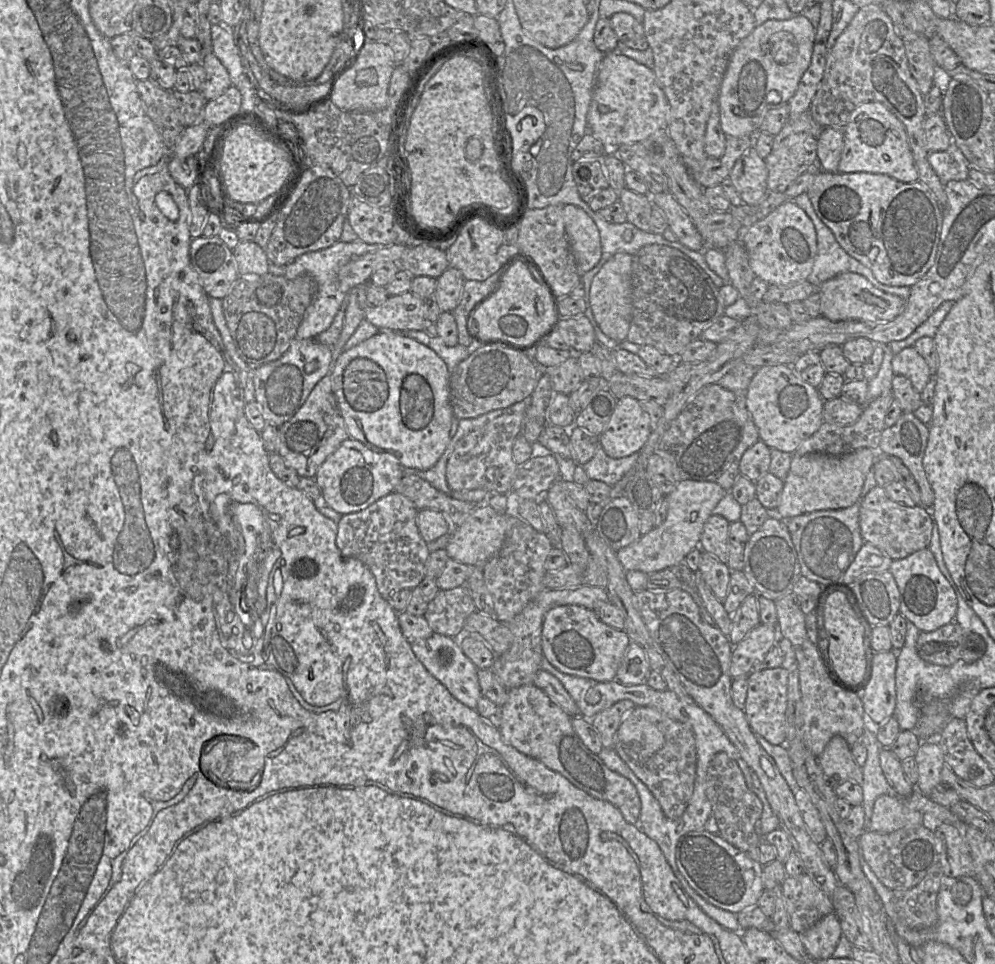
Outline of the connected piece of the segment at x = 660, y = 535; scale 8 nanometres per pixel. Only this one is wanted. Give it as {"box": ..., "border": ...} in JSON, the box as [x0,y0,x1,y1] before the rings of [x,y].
{"box":[616,480,726,575],"border":[[[691,480],[678,482],[675,489],[668,495],[665,521],[632,544],[616,551],[624,570],[638,570],[649,575],[683,562],[691,550],[699,547],[704,523],[726,493],[726,490],[714,482]]]}

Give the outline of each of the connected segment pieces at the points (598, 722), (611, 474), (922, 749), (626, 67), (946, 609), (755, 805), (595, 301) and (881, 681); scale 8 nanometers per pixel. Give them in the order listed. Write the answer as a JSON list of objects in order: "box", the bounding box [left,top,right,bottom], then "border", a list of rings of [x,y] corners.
[{"box":[590,700,635,749],"border":[[[621,700],[607,709],[598,712],[590,720],[600,736],[603,747],[613,749],[616,742],[616,734],[621,722],[635,707],[634,702]]]},{"box":[582,440,639,486],"border":[[[597,440],[597,447],[593,458],[582,465],[589,479],[602,481],[610,486],[618,483],[639,459],[639,452],[624,458],[611,458]]]},{"box":[913,741,943,797],"border":[[[922,741],[913,759],[918,770],[915,787],[919,793],[929,797],[931,790],[941,782],[943,752],[937,743]]]},{"box":[587,51,669,154],"border":[[[616,51],[605,53],[598,66],[587,125],[589,132],[605,147],[606,154],[615,154],[619,146],[640,143],[657,131],[667,131],[669,103],[652,69]]]},{"box":[889,549,958,632],"border":[[[922,549],[906,558],[893,560],[889,568],[900,595],[899,614],[913,623],[921,632],[930,632],[955,622],[958,597],[955,589],[941,573],[933,553]]]},{"box":[706,753,765,852],"border":[[[717,753],[710,761],[706,774],[706,795],[712,806],[712,817],[718,826],[718,835],[732,846],[747,852],[765,841],[760,834],[763,803],[747,786],[737,762],[726,753]]]},{"box":[588,253,632,342],"border":[[[615,253],[594,276],[588,292],[588,306],[595,321],[602,332],[616,342],[626,340],[632,319],[632,259],[627,253]]]},{"box":[859,651,897,724],"border":[[[891,651],[876,652],[870,665],[870,682],[859,696],[866,716],[871,721],[882,724],[893,717],[896,706],[897,656]]]}]

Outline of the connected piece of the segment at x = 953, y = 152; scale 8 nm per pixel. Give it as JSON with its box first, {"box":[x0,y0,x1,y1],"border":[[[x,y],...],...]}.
{"box":[929,144,968,184],"border":[[[954,144],[946,151],[933,151],[929,163],[943,184],[968,179],[968,161]]]}

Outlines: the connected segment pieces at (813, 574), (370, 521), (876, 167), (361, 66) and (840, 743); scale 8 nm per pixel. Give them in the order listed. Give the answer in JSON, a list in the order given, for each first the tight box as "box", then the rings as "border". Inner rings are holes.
[{"box":[783,467,877,585],"border":[[[873,467],[867,474],[861,495],[852,506],[839,510],[822,510],[802,514],[783,521],[790,533],[803,577],[821,585],[841,582],[845,572],[855,559],[865,541],[860,532],[860,505],[866,494],[877,482]]]},{"box":[337,491,430,600],"border":[[[394,491],[364,510],[342,515],[337,522],[337,547],[343,556],[357,558],[369,568],[385,600],[399,590],[418,587],[426,576],[430,551],[417,527],[418,511],[408,498]]]},{"box":[839,101,919,183],"border":[[[871,101],[857,106],[843,128],[843,134],[839,173],[867,172],[885,174],[904,183],[919,181],[905,126],[880,102]]]},{"box":[331,41,397,112],"border":[[[371,41],[362,49],[357,62],[334,85],[331,101],[340,109],[350,112],[376,112],[389,103],[389,85],[397,66],[392,48],[388,43]]]},{"box":[819,736,863,787],"border":[[[834,736],[819,757],[823,773],[832,787],[849,781],[863,781],[863,770],[853,758],[851,746],[842,736]]]}]

